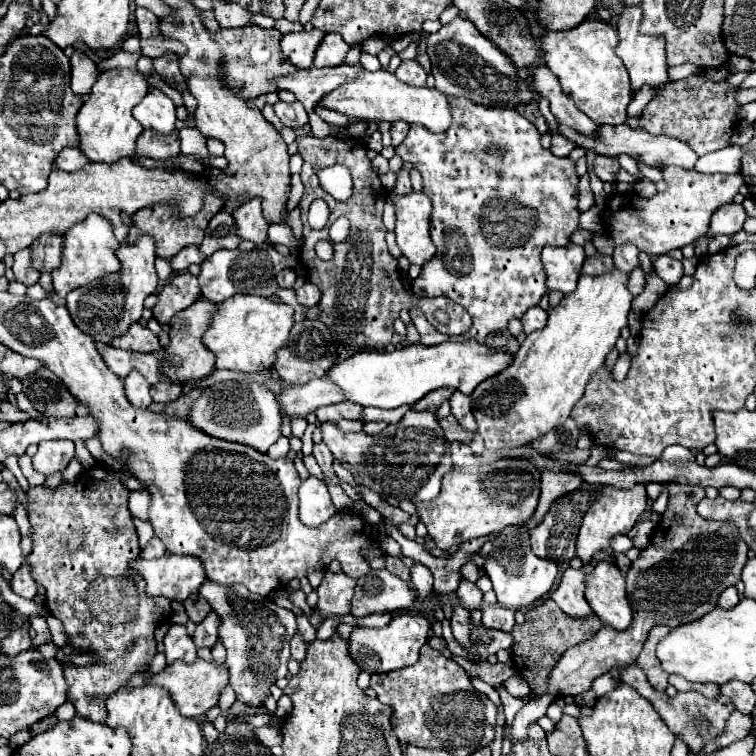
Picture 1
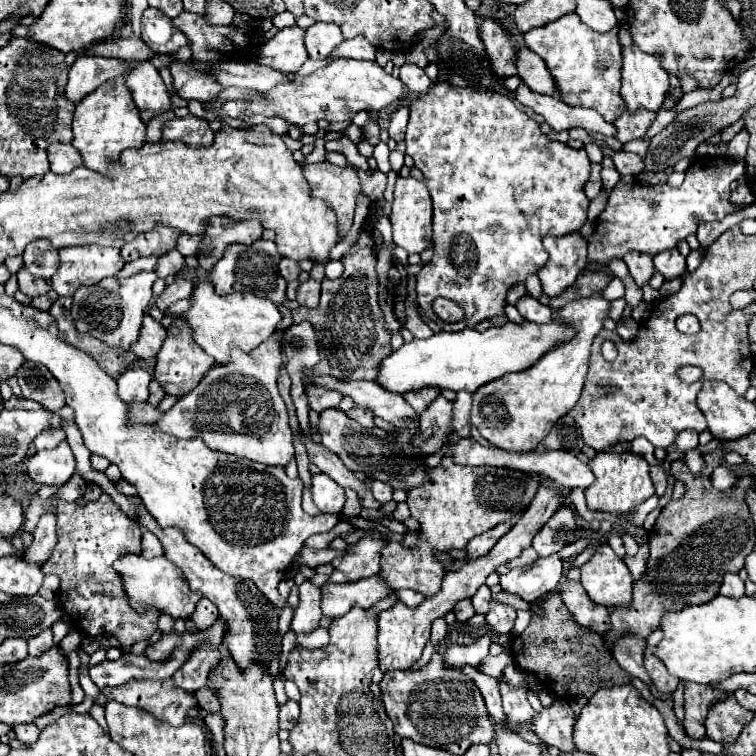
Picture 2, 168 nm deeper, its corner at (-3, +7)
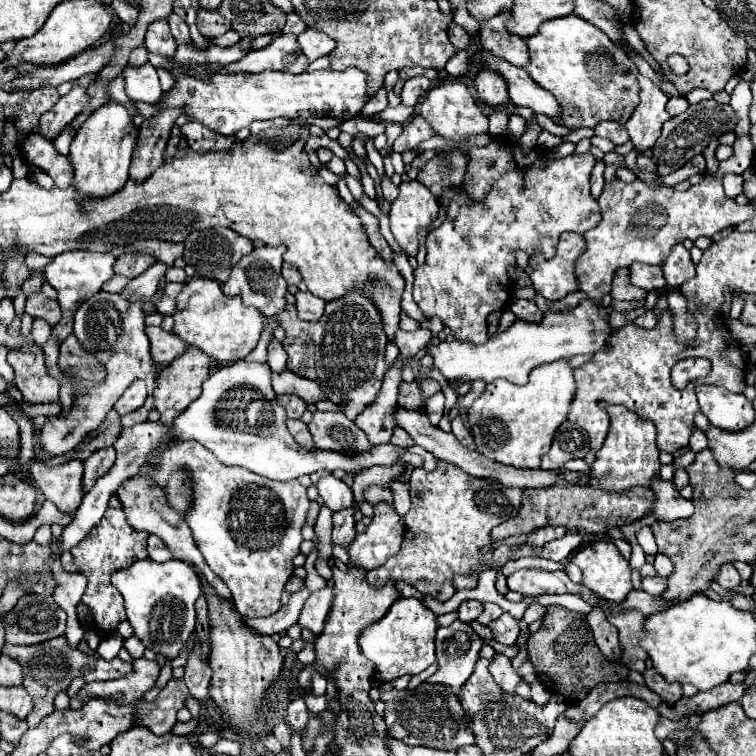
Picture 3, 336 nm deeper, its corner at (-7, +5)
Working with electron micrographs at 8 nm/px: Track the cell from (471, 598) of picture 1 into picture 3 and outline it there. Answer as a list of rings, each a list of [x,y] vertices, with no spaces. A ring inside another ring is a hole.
[[[483,603],[483,613],[479,615],[477,621],[481,625],[489,625],[493,619],[497,619],[501,615],[503,615],[503,609],[499,605],[495,605],[495,603]]]

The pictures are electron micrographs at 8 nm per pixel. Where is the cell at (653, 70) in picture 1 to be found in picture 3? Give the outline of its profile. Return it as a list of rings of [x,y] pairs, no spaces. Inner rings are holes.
[[[637,75],[637,83],[641,87],[639,97],[641,103],[625,123],[631,141],[635,143],[637,151],[651,149],[661,135],[663,123],[669,119],[669,113],[665,111],[665,103],[669,97],[645,75]]]

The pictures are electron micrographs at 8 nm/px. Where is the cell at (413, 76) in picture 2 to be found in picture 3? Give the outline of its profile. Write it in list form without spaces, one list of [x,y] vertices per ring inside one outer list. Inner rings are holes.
[[[411,77],[405,81],[403,91],[401,91],[401,101],[403,105],[417,105],[419,97],[427,93],[431,87],[431,81],[427,77]]]

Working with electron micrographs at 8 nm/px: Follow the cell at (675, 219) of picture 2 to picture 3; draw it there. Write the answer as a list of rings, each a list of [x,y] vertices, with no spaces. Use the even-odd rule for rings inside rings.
[[[749,135],[739,137],[733,143],[733,149],[733,157],[721,161],[715,175],[703,175],[701,183],[691,185],[685,191],[677,191],[673,187],[647,187],[639,179],[629,185],[615,179],[611,185],[607,185],[599,197],[603,219],[597,227],[585,233],[587,249],[577,259],[579,289],[585,291],[593,301],[601,303],[601,297],[609,293],[611,281],[619,267],[629,267],[633,261],[661,265],[673,245],[683,243],[685,239],[695,241],[701,235],[711,237],[717,231],[749,221],[753,215],[753,205],[737,205],[737,201],[727,197],[723,191],[725,173],[743,173],[753,163],[753,145]]]

